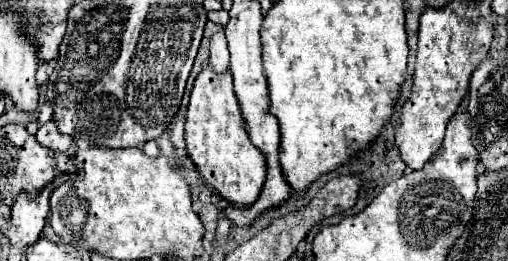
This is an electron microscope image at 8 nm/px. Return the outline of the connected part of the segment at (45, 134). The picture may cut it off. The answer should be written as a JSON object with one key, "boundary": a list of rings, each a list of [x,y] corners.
{"boundary":[[[49,120],[49,122],[45,122],[43,126],[39,126],[35,138],[39,140],[39,144],[49,146],[49,148],[59,150],[59,152],[67,152],[69,146],[73,144],[73,138],[71,138],[71,136],[65,136],[65,134],[59,132],[55,120]]]}

